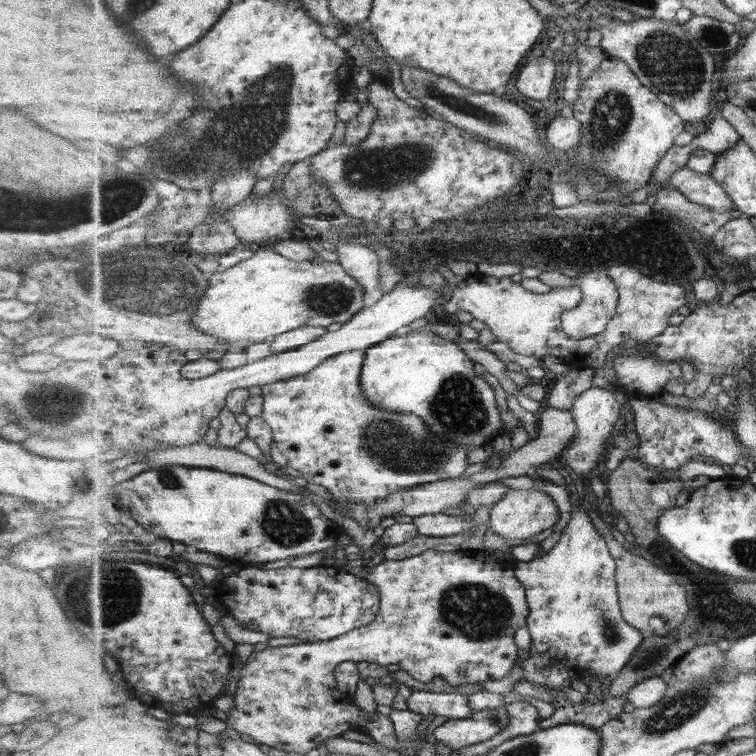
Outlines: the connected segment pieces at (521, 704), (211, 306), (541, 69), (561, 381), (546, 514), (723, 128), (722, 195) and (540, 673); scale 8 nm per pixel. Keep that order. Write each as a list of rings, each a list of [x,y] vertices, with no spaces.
[[[527,699],[505,704],[509,715],[511,715],[511,724],[503,732],[502,737],[513,738],[519,735],[530,735],[539,730],[539,710],[527,702]]]
[[[259,248],[252,257],[225,269],[223,272],[214,273],[209,278],[209,288],[206,291],[205,297],[201,300],[197,313],[186,317],[185,321],[187,325],[188,322],[193,322],[193,328],[199,328],[204,334],[208,334],[208,336],[215,336],[220,340],[225,340],[230,344],[229,350],[244,351],[251,345],[269,342],[277,335],[289,332],[290,330],[299,329],[301,326],[328,327],[331,326],[331,324],[341,324],[341,326],[343,326],[347,322],[350,322],[362,310],[363,306],[365,306],[365,297],[367,296],[365,288],[361,287],[361,283],[359,283],[351,273],[348,273],[345,270],[345,267],[339,264],[338,260],[327,262],[327,260],[323,260],[321,257],[317,256],[315,259],[296,261],[291,260],[289,257],[283,256],[281,253],[269,248]]]
[[[535,54],[535,58],[527,62],[517,76],[517,86],[519,86],[517,92],[529,99],[547,102],[557,78],[555,70],[557,70],[557,64],[554,59]]]
[[[570,369],[566,374],[557,377],[557,383],[551,389],[547,404],[559,410],[571,411],[575,400],[593,386],[595,370]]]
[[[510,489],[497,504],[494,504],[490,516],[490,528],[505,539],[531,538],[543,530],[553,528],[555,522],[561,518],[553,498],[543,491],[534,489]]]
[[[722,116],[712,117],[707,124],[706,131],[697,135],[692,141],[695,143],[695,151],[703,148],[703,150],[710,150],[717,155],[737,146],[737,142],[742,140],[742,136],[735,126]]]
[[[688,166],[671,175],[669,186],[682,192],[691,202],[709,206],[713,212],[725,214],[736,209],[729,193],[711,175],[695,172]]]
[[[578,498],[575,507],[571,508],[570,516],[560,539],[543,557],[535,557],[527,562],[515,562],[516,576],[525,586],[530,608],[526,626],[531,636],[531,647],[528,650],[529,656],[521,661],[523,679],[553,689],[557,698],[553,698],[551,704],[555,708],[569,701],[563,690],[571,688],[573,679],[589,683],[590,673],[602,674],[606,676],[602,679],[602,684],[607,686],[608,676],[623,670],[645,639],[641,631],[632,624],[627,624],[623,618],[624,614],[621,614],[616,557],[609,552],[603,534],[599,534],[581,498]]]

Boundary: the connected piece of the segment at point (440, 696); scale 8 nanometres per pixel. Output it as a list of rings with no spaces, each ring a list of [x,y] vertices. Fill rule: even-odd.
[[[425,690],[412,691],[406,699],[407,712],[410,716],[429,714],[446,716],[450,719],[467,719],[476,710],[474,701],[469,703],[468,694],[437,693]]]

